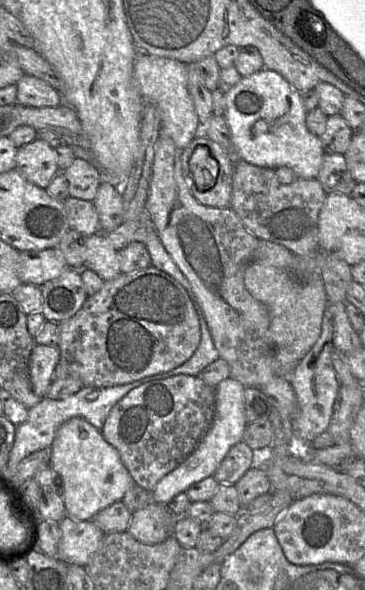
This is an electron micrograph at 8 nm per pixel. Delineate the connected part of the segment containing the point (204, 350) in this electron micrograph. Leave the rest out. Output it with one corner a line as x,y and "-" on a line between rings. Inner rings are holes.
192,299
191,301
196,310
201,328
201,339
196,351
185,363
175,368
175,370
158,374
159,376
156,376
155,378
142,378
140,385
180,374
198,376
203,371
203,368
220,358
220,354
214,345
213,338
209,331
203,309
198,304
194,304

